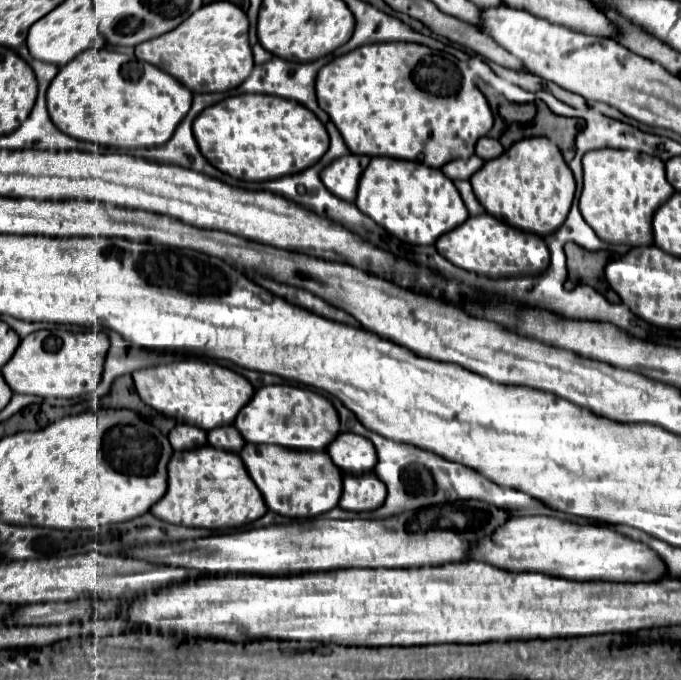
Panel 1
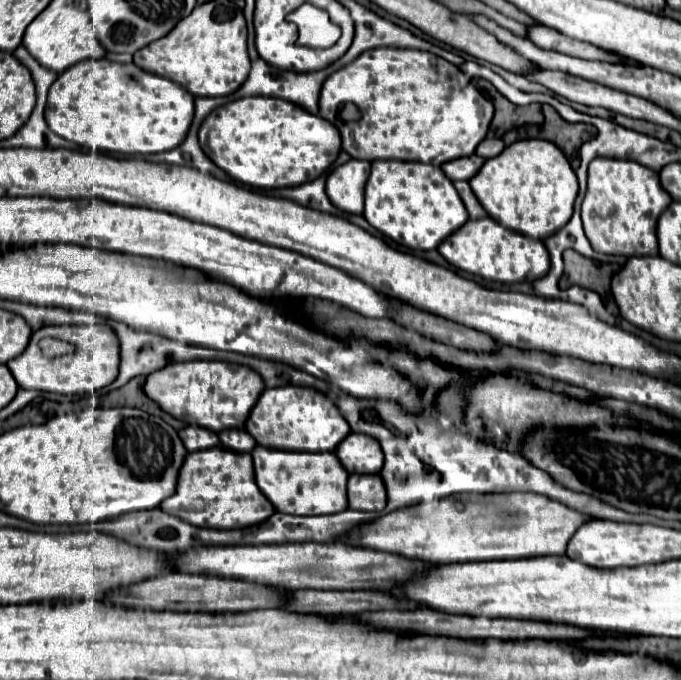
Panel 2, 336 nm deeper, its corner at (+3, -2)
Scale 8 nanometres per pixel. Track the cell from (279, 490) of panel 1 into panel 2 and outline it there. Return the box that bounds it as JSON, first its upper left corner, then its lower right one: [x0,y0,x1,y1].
[252,446,348,516]

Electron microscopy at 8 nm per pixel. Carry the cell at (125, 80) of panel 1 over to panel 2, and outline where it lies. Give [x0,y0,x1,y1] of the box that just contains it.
[44,58,194,154]

